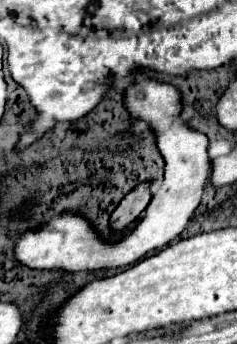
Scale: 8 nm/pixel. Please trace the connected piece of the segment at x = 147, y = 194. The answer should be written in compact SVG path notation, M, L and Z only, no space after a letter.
M151 181L139 183L135 189L131 189L127 193L125 199L121 199L121 203L117 205L117 209L111 213L111 227L121 231L125 229L125 225L129 225L131 221L135 221L139 217L139 213L149 205L151 201Z

